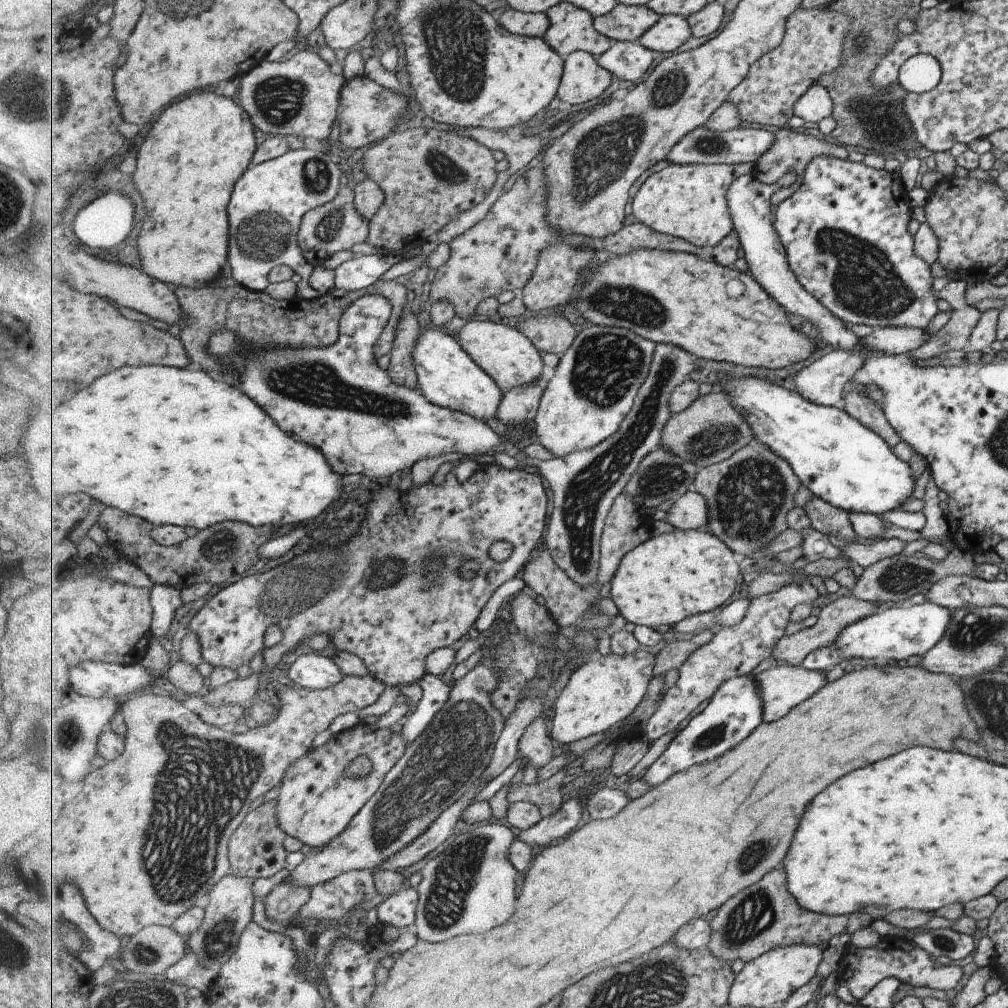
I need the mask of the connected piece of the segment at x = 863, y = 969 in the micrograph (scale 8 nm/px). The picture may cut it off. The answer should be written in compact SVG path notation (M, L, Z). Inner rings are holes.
M898 933L882 937L871 948L855 948L850 946L846 950L836 969L837 977L845 984L855 1000L861 1000L868 992L871 992L880 980L884 978L897 978L902 982L902 987L928 986L937 990L953 990L961 980L961 967L944 966L934 963L934 957L930 957L918 946L915 946L908 937Z

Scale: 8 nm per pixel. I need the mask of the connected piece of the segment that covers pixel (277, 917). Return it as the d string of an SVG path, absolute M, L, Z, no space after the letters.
M283 880L266 895L264 901L266 917L281 924L289 923L309 902L309 898L311 898L309 888L295 886Z

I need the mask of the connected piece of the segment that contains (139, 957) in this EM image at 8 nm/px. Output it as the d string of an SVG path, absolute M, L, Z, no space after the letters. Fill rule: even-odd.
M151 925L130 938L121 950L121 960L131 972L159 977L187 953L187 939L175 928Z

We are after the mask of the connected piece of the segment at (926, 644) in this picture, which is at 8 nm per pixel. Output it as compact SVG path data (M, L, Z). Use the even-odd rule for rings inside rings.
M924 602L919 605L909 605L904 608L887 608L883 612L873 612L857 622L845 626L829 646L821 646L809 652L809 656L801 662L803 668L824 673L829 666L839 664L847 656L857 656L865 660L881 658L895 660L901 658L903 664L911 662L925 654L932 645L941 638L949 621L949 611L937 604Z

